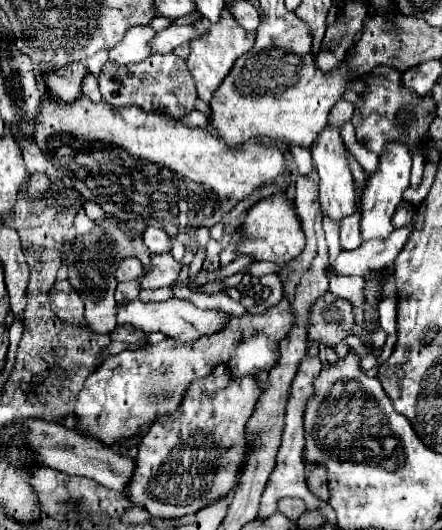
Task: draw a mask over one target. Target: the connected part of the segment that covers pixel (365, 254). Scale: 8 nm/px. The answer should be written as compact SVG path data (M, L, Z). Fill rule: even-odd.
M412 224L398 228L388 236L386 240L370 240L362 242L356 250L344 250L332 264L334 274L358 274L358 276L368 276L372 268L386 268L394 264L394 258L400 254L404 248L408 236L412 232Z

